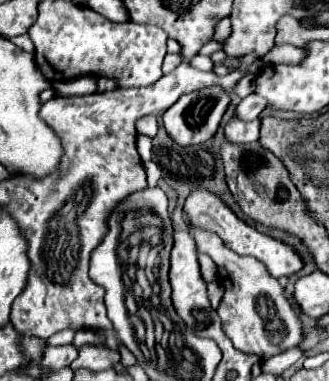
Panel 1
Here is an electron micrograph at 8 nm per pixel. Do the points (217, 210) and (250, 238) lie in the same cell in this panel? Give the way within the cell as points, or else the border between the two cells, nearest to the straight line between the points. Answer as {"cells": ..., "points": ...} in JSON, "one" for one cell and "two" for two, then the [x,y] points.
{"cells":"one","points":[[252,237]]}

